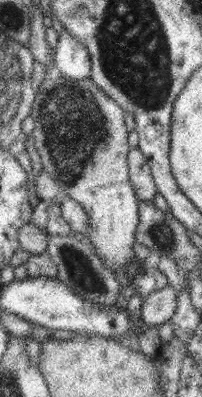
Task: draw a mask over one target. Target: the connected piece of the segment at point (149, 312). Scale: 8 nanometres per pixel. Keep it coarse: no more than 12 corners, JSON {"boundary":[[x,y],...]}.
{"boundary":[[177,290],[153,291],[141,306],[146,326],[168,321],[176,311]]}

